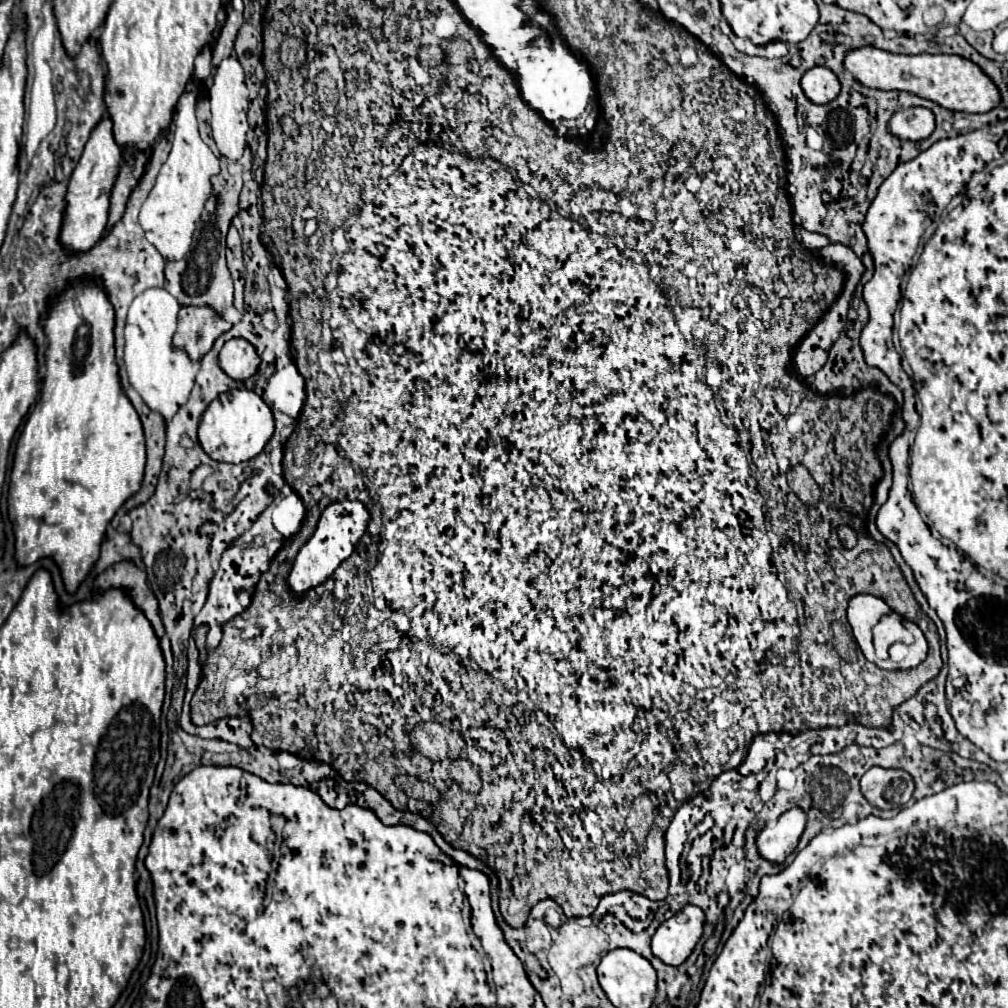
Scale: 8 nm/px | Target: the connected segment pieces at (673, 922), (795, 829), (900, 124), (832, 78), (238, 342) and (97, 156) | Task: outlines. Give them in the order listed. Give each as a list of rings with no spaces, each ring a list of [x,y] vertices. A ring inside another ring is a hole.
[[[688,904],[672,918],[662,922],[652,936],[652,952],[670,966],[682,964],[702,936],[704,912]]]
[[[796,806],[786,810],[776,822],[768,822],[756,838],[760,856],[772,862],[784,862],[786,856],[796,850],[806,828],[806,818],[806,812]]]
[[[924,106],[898,110],[890,120],[890,132],[902,140],[924,140],[934,130],[934,114]]]
[[[814,66],[810,68],[802,80],[800,86],[806,94],[808,100],[812,100],[814,104],[828,104],[838,96],[840,90],[840,82],[836,78],[836,74],[824,66]]]
[[[230,338],[222,350],[220,350],[220,368],[234,380],[246,380],[250,378],[258,366],[260,366],[260,356],[256,348],[244,340],[244,338]]]
[[[102,116],[102,120],[90,132],[82,158],[70,178],[68,196],[66,196],[68,206],[64,212],[62,234],[60,234],[62,246],[66,246],[68,250],[90,250],[90,246],[94,246],[94,242],[98,242],[98,238],[102,238],[102,234],[106,230],[106,220],[108,220],[110,192],[118,178],[122,160],[124,160],[124,152],[114,140],[112,120],[108,116]]]

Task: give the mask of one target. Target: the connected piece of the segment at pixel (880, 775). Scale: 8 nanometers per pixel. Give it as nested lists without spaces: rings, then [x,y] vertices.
[[[870,768],[860,780],[862,794],[882,810],[892,810],[904,806],[914,792],[912,776],[898,768]]]

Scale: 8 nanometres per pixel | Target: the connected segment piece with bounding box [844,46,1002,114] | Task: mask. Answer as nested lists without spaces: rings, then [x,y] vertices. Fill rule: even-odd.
[[[862,46],[846,52],[844,68],[864,86],[878,90],[906,90],[920,98],[928,98],[948,110],[980,114],[996,108],[1002,100],[998,86],[984,70],[956,54],[918,54],[902,56],[880,50],[876,46]]]

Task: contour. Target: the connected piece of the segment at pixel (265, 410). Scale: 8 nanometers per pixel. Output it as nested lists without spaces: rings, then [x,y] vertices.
[[[234,388],[208,404],[198,424],[198,440],[204,452],[216,462],[246,462],[262,452],[274,434],[274,416],[270,406],[252,390]]]

